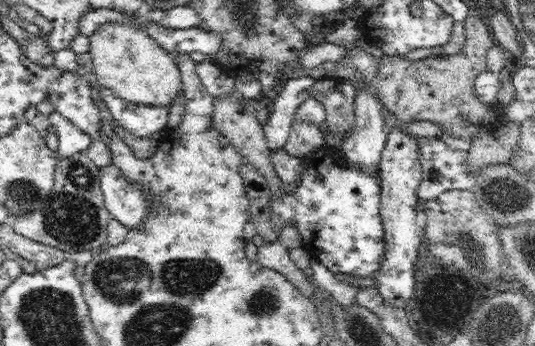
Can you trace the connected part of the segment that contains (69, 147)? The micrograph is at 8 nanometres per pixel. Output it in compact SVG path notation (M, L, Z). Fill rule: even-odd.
M59 112L49 116L51 127L54 128L58 138L58 155L65 159L75 153L85 152L92 142L91 136L70 123Z

